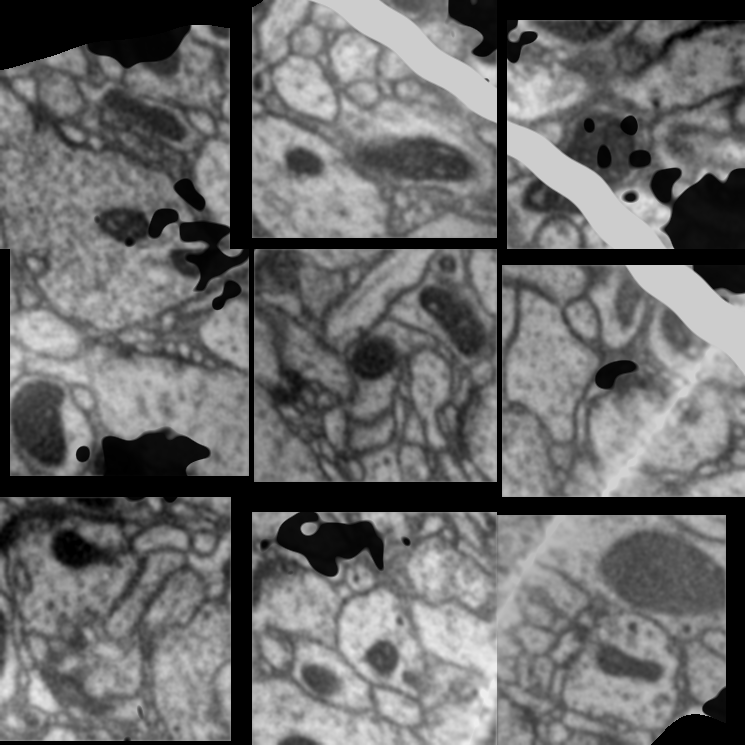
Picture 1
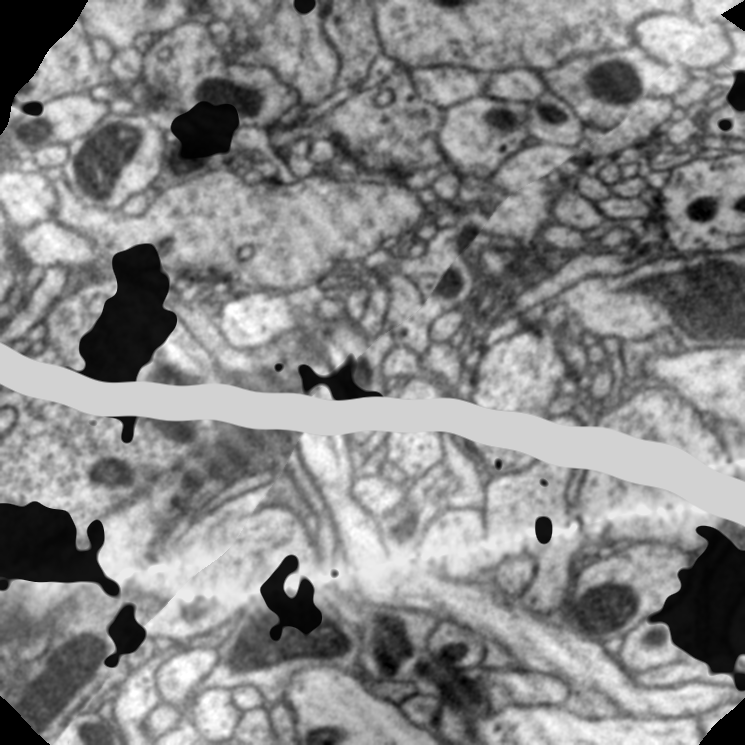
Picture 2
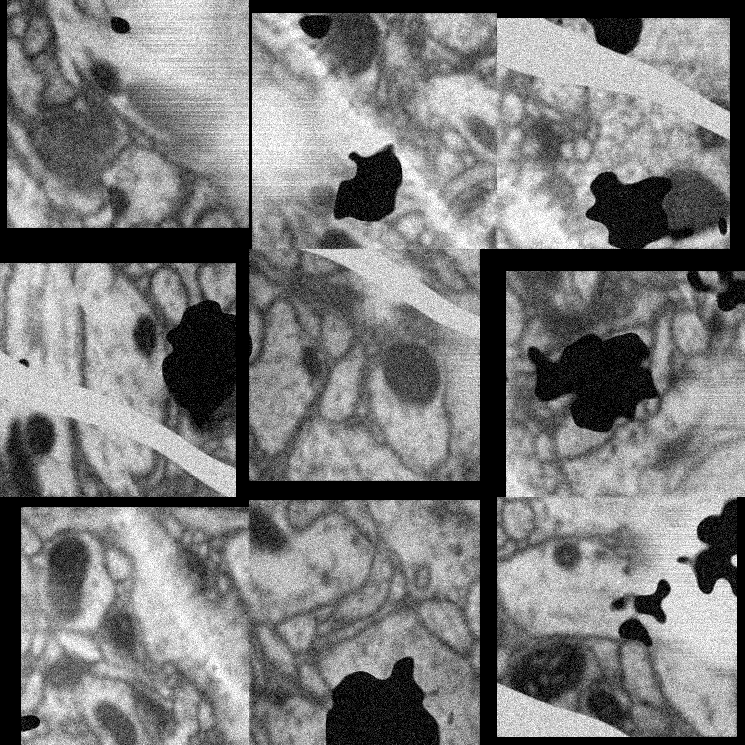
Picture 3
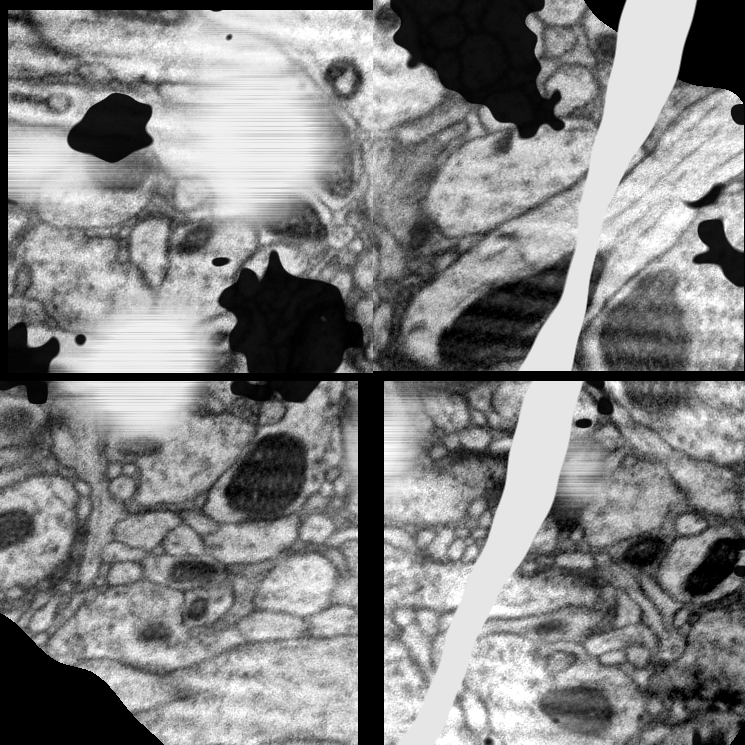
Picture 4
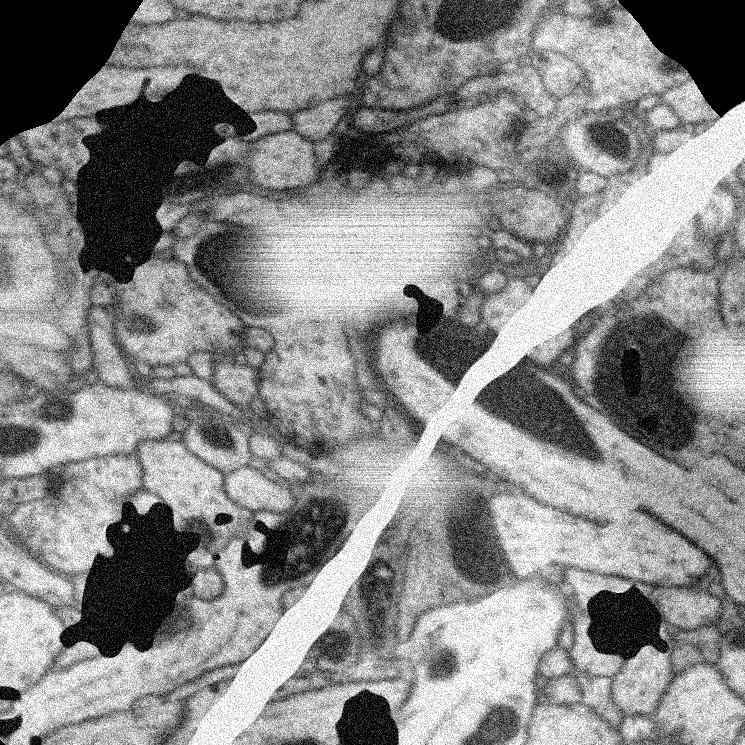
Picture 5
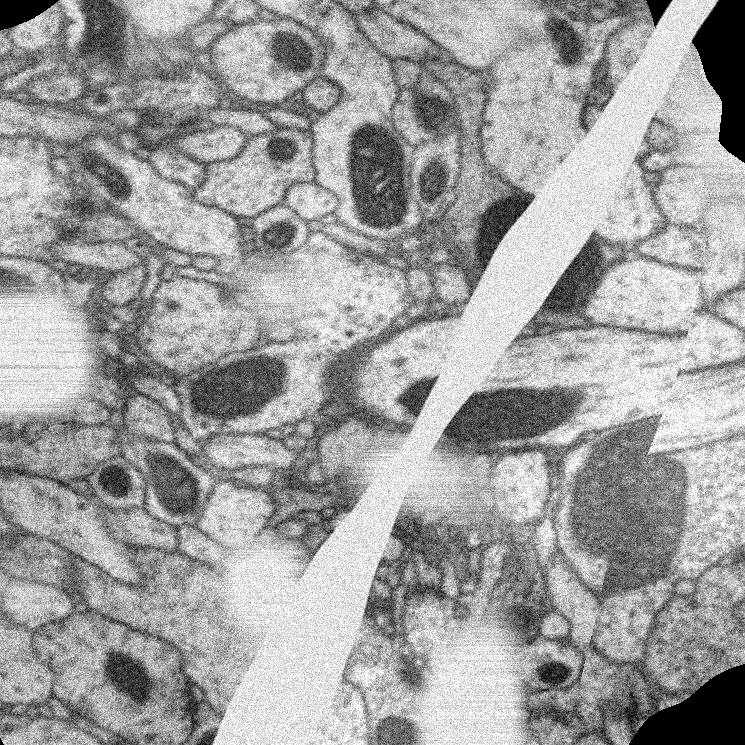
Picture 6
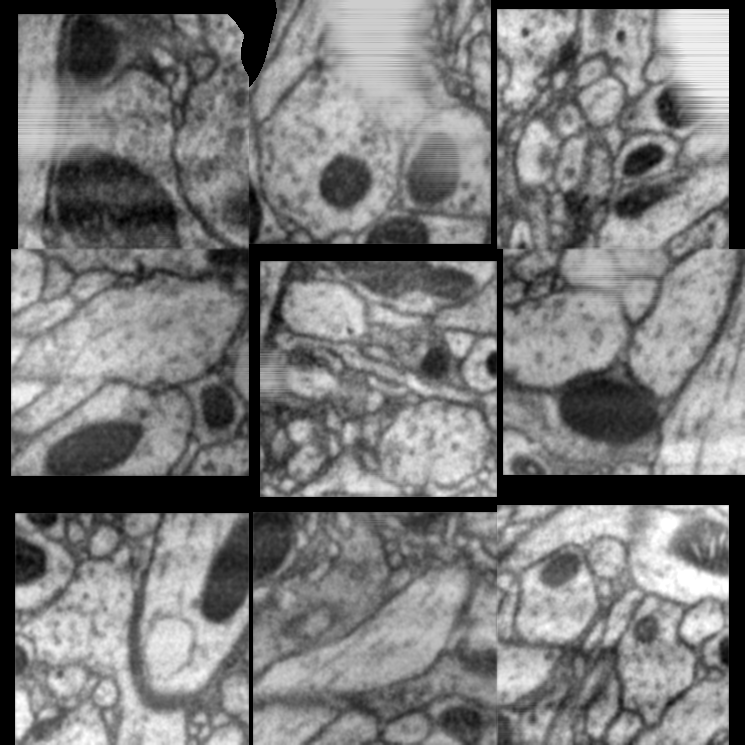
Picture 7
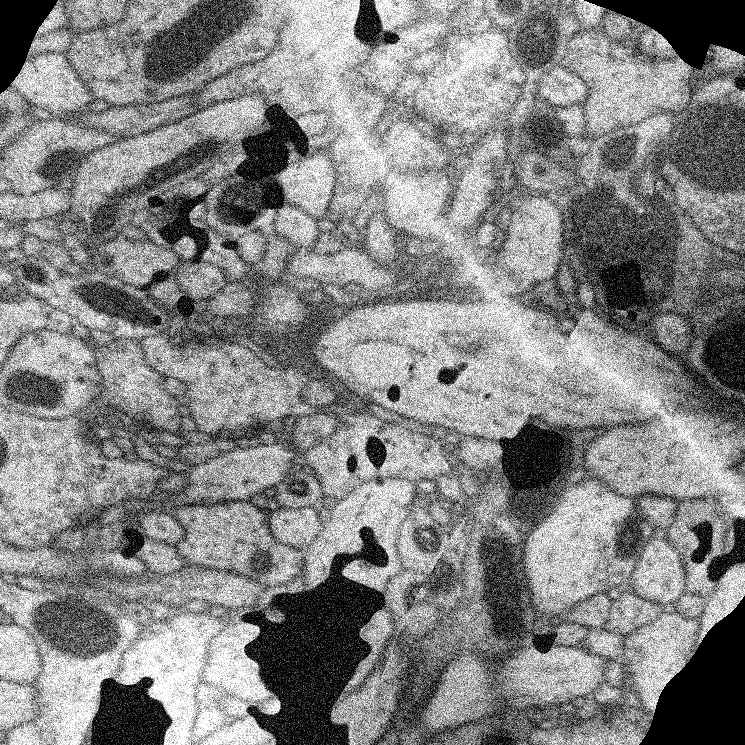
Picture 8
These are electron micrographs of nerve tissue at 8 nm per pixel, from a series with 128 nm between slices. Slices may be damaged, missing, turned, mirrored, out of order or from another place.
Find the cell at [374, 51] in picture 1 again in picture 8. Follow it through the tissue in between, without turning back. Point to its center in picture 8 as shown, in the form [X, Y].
[658, 575]

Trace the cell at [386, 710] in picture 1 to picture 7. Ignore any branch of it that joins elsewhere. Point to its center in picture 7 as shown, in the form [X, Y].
[35, 320]

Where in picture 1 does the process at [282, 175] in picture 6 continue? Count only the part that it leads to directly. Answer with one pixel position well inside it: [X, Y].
[546, 368]

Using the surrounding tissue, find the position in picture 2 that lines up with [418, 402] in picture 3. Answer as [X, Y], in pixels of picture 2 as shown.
[617, 599]

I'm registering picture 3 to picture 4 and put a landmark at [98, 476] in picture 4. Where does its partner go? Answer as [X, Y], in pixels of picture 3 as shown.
[473, 158]

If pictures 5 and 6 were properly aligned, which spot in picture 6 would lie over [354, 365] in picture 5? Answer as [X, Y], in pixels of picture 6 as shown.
[365, 347]

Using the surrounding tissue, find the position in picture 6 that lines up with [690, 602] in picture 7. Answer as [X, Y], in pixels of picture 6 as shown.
[318, 184]

